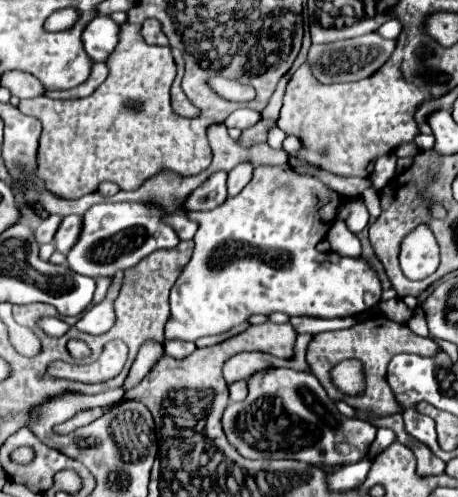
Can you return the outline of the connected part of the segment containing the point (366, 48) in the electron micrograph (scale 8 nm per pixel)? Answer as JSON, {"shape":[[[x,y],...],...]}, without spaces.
{"shape":[[[374,31],[374,33],[354,37],[354,39],[312,45],[310,53],[308,53],[308,63],[312,65],[312,71],[320,83],[360,81],[360,79],[376,73],[390,59],[394,47],[396,47],[396,39],[384,39]]]}

